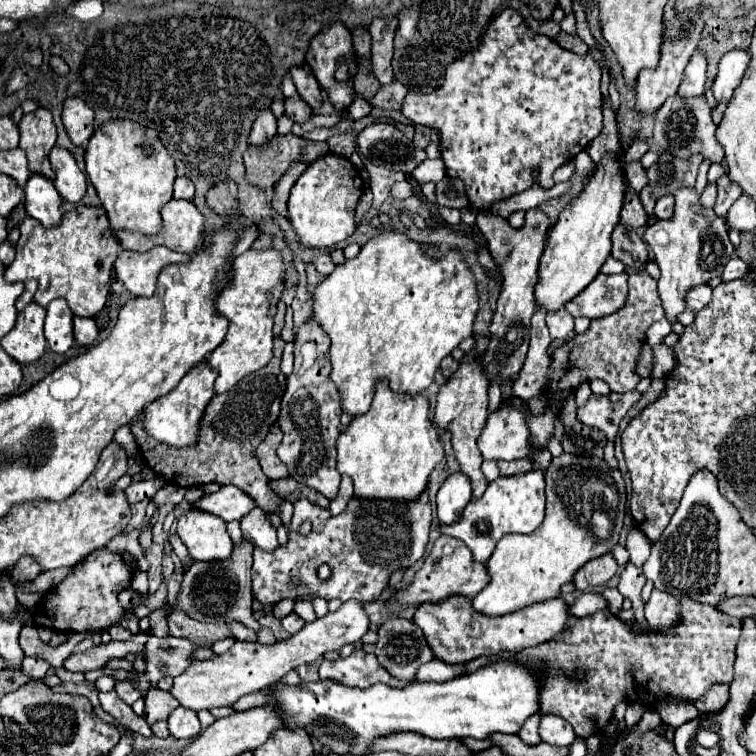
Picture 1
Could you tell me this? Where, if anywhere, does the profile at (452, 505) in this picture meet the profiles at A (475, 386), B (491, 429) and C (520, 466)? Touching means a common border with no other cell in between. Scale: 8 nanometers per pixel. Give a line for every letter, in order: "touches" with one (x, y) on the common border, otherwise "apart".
A: touches (469, 482)
B: apart
C: apart

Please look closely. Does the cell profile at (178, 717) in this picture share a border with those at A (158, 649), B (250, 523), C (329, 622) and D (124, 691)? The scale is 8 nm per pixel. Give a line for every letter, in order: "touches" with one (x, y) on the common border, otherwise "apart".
A: apart
B: apart
C: touches (188, 708)
D: apart

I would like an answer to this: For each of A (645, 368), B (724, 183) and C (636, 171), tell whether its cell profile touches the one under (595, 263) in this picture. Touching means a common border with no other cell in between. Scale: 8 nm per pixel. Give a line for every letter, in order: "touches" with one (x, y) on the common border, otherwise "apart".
A: apart
B: apart
C: touches (624, 174)

